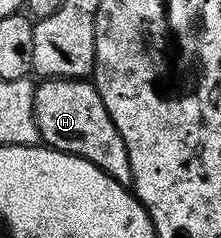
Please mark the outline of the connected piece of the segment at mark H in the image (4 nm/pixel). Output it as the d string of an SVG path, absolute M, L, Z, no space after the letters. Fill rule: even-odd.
M45 78L40 83L33 89L38 137L48 147L99 166L99 170L115 178L115 182L132 185L131 158L127 158L127 146L123 146L123 138L119 138L119 130L115 130L115 122L111 122L111 114L107 114L107 106L103 106L103 98L99 98L96 86L85 78Z

